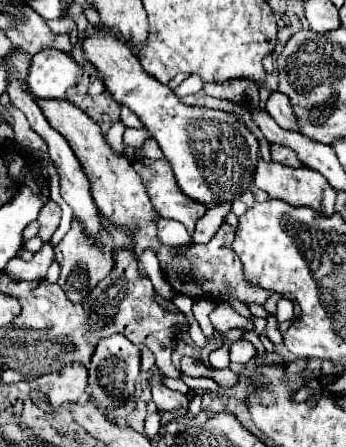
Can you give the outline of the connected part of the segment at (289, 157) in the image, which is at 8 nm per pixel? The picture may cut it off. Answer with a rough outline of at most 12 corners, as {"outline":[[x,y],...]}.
{"outline":[[271,146],[275,162],[299,168],[299,156],[285,146]]}

